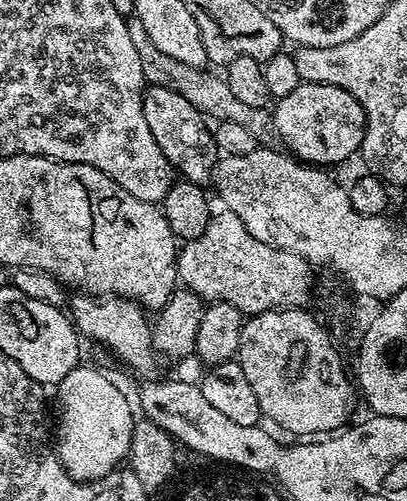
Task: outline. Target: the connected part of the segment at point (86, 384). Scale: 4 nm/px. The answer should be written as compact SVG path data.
M76 367L69 371L69 375L65 375L65 379L57 386L57 452L59 462L65 471L69 471L69 475L73 475L73 479L96 483L111 472L114 474L128 460L137 417L131 414L131 405L126 395L101 370L83 368Z

